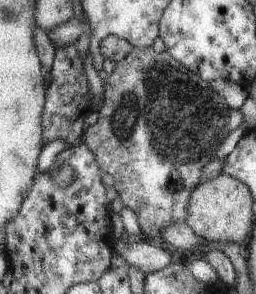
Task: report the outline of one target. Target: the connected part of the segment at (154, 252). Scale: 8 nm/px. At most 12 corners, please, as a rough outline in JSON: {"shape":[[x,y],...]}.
{"shape":[[116,241],[116,251],[144,275],[164,269],[172,257],[146,241],[132,247]]}

